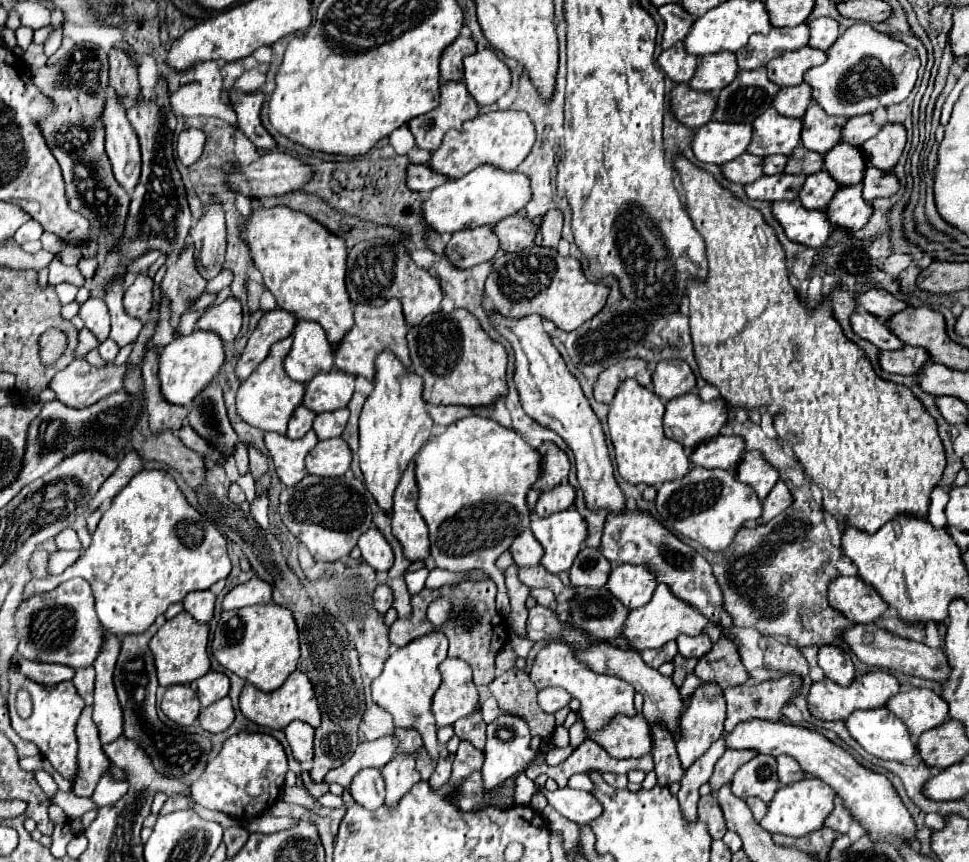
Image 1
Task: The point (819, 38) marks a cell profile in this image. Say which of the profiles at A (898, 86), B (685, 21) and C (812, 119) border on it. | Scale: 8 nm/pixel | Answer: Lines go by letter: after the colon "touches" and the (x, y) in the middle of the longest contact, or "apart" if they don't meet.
A: touches (835, 42)
B: apart
C: apart

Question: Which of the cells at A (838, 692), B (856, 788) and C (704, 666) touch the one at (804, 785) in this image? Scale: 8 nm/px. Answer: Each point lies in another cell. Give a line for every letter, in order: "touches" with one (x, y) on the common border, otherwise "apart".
A: apart
B: touches (825, 782)
C: apart

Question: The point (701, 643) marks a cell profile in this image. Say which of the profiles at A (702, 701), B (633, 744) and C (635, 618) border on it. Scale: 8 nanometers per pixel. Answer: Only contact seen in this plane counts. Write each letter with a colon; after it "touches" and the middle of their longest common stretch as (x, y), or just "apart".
A: apart
B: apart
C: touches (688, 634)

